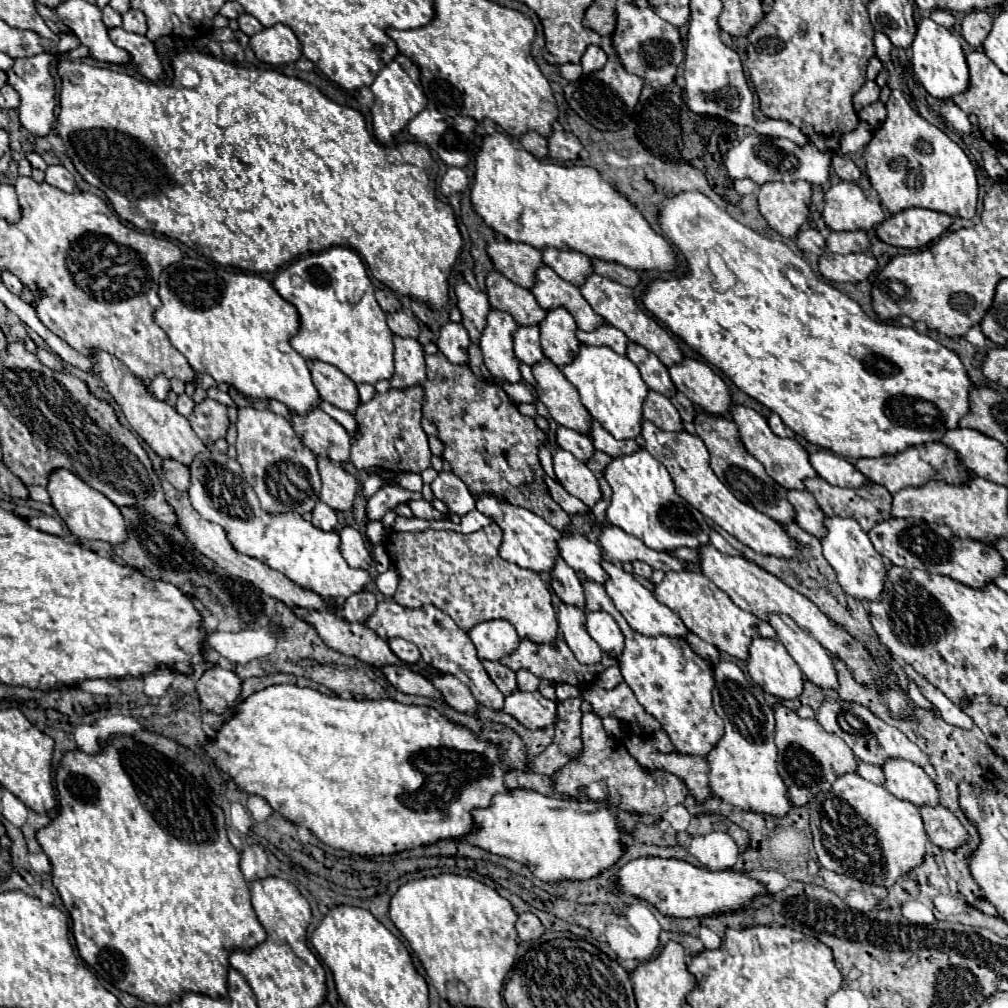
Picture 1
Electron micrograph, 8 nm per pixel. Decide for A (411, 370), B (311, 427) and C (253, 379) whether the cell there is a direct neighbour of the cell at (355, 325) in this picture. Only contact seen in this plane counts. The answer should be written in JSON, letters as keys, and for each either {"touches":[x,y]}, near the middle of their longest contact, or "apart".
{"A":{"touches":[392,357]},"B":"apart","C":{"touches":[298,321]}}

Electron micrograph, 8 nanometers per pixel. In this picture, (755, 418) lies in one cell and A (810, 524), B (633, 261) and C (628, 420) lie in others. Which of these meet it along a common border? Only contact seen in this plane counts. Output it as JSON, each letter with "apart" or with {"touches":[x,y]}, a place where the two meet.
{"A":{"touches":[796,489]},"B":"apart","C":"apart"}

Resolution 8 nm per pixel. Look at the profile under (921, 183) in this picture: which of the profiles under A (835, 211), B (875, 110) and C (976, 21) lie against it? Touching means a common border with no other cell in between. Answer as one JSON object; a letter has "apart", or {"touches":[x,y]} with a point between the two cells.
{"A":{"touches":[883,208]},"B":{"touches":[885,119]},"C":"apart"}

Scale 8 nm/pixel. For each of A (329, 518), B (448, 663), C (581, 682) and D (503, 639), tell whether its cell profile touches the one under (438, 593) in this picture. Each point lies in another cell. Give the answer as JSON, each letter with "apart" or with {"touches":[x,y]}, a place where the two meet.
{"A":"apart","B":{"touches":[435,606]},"C":{"touches":[539,642]},"D":{"touches":[499,618]}}

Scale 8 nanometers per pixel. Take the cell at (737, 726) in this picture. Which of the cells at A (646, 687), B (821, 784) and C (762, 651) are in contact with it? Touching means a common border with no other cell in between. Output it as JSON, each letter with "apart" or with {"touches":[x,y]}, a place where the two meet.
{"A":{"touches":[715,711]},"B":{"touches":[776,758]},"C":{"touches":[758,685]}}

